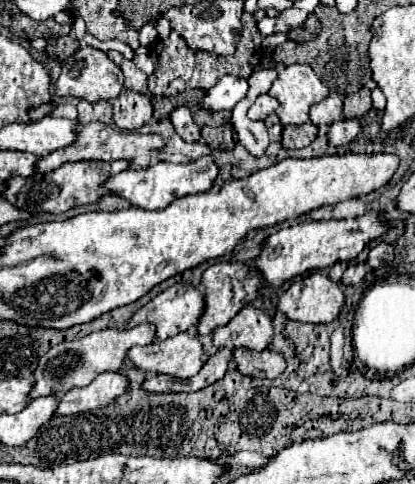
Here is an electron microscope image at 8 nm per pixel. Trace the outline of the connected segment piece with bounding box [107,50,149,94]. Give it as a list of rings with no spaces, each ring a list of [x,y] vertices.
[[[109,50],[107,56],[123,70],[123,74],[125,74],[125,88],[141,92],[141,94],[149,94],[149,90],[147,90],[147,76],[135,66],[133,60],[127,60],[123,54],[119,54],[115,50]]]

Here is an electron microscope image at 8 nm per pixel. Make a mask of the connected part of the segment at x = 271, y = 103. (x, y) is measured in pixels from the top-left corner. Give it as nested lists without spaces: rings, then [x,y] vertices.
[[[261,94],[253,106],[249,108],[249,118],[251,120],[265,120],[271,112],[275,112],[279,108],[279,102],[275,98],[271,98],[269,94]]]

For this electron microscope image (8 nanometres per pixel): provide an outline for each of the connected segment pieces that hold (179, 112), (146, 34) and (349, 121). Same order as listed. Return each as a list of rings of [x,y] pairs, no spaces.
[[[179,106],[173,114],[171,114],[171,122],[175,126],[175,132],[185,140],[185,142],[197,142],[201,140],[199,136],[199,126],[193,122],[189,108]]]
[[[147,22],[141,30],[139,30],[139,42],[141,42],[141,46],[153,46],[155,42],[157,42],[157,38],[159,38],[159,34],[157,34],[157,28],[155,28],[155,24],[153,22]]]
[[[343,118],[339,122],[333,122],[327,136],[329,136],[329,144],[331,146],[341,146],[351,142],[353,138],[357,138],[361,130],[361,124],[357,118]]]

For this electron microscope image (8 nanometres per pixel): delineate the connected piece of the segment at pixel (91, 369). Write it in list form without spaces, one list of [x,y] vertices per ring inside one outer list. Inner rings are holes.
[[[145,322],[137,324],[133,328],[105,328],[93,334],[87,334],[79,340],[61,342],[53,346],[45,356],[39,358],[37,370],[35,370],[35,388],[31,390],[31,398],[49,396],[49,394],[65,394],[71,388],[89,386],[93,378],[101,372],[119,372],[123,364],[127,362],[127,352],[131,346],[147,346],[155,342],[155,326]]]

